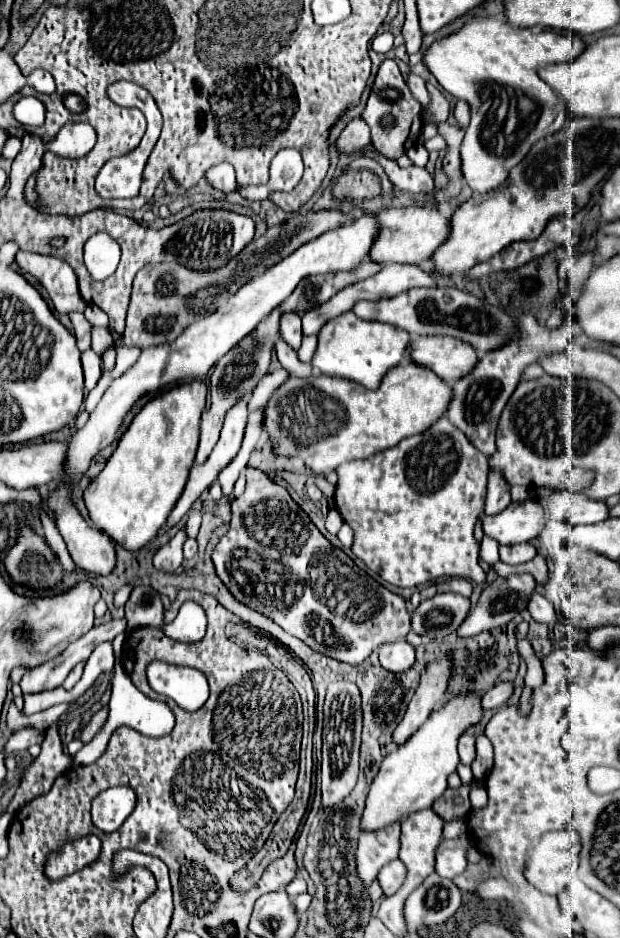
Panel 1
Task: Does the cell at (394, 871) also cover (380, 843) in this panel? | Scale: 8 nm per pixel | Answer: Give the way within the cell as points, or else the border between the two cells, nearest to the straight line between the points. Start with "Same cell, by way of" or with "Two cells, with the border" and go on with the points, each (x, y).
Two cells, with the border (378, 877), (380, 869), (385, 864), (388, 864), (389, 862), (392, 862), (393, 860), (396, 860), (399, 857)

